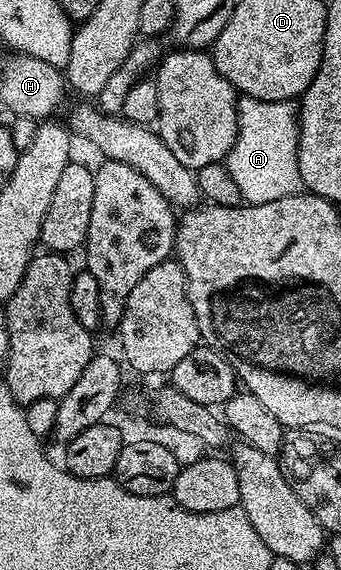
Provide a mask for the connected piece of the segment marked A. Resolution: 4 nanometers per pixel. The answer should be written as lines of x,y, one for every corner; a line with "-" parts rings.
239,96
238,134
224,164
247,205
272,203
303,192
298,162
298,109
289,101

